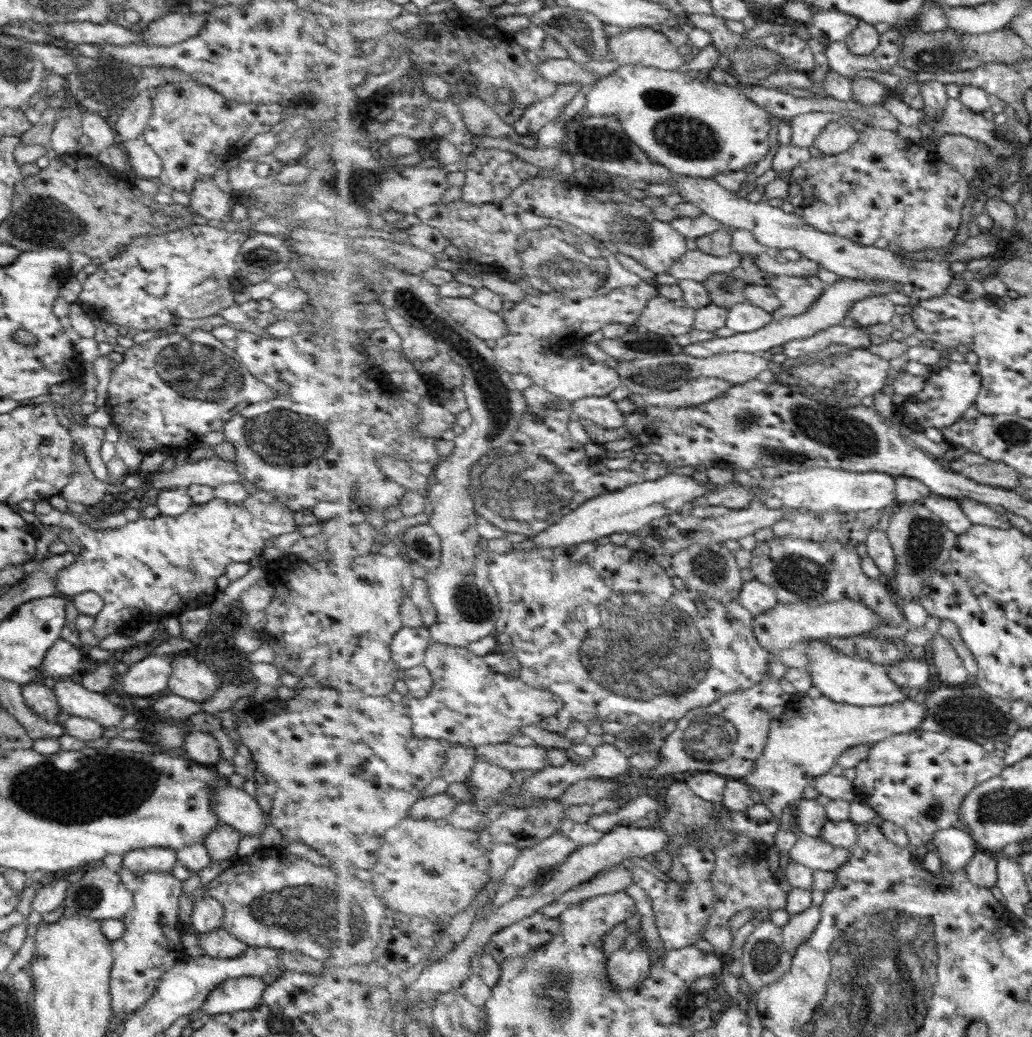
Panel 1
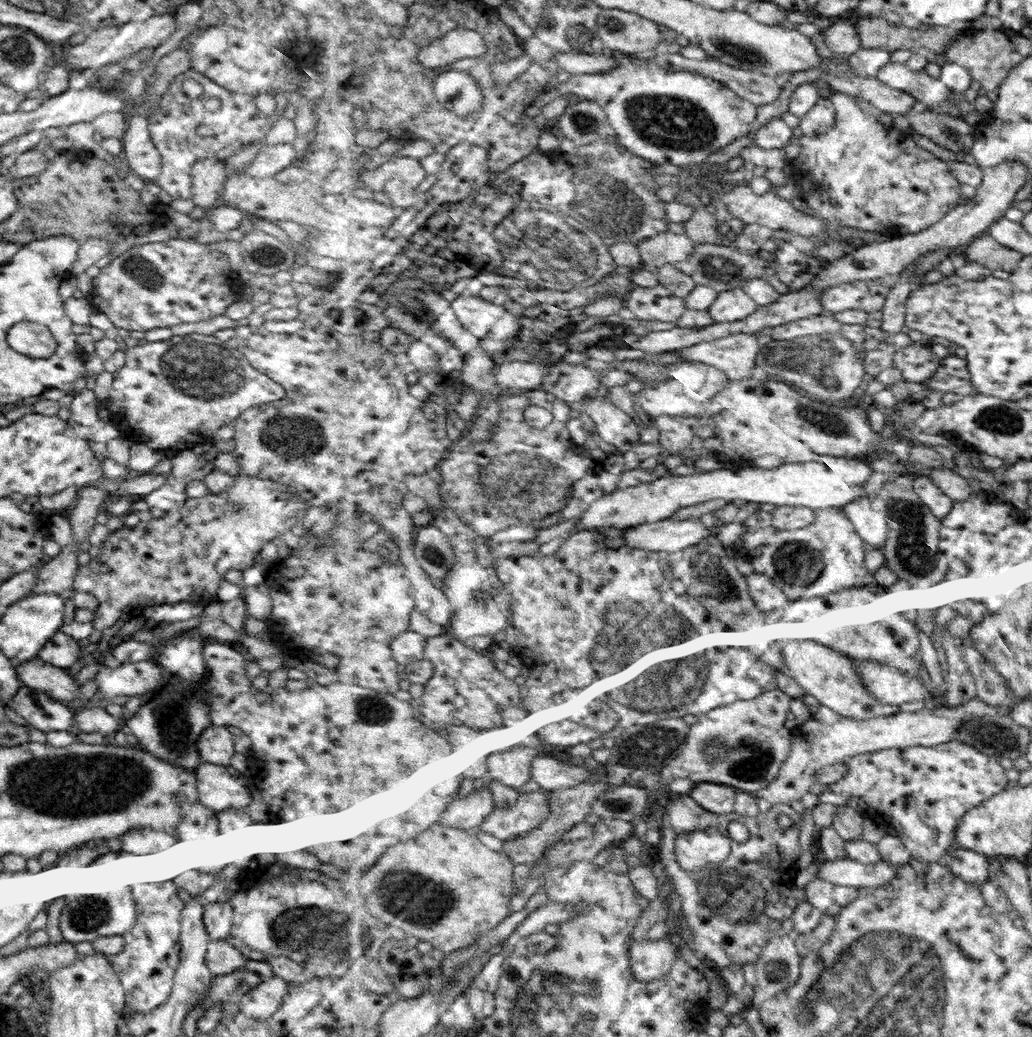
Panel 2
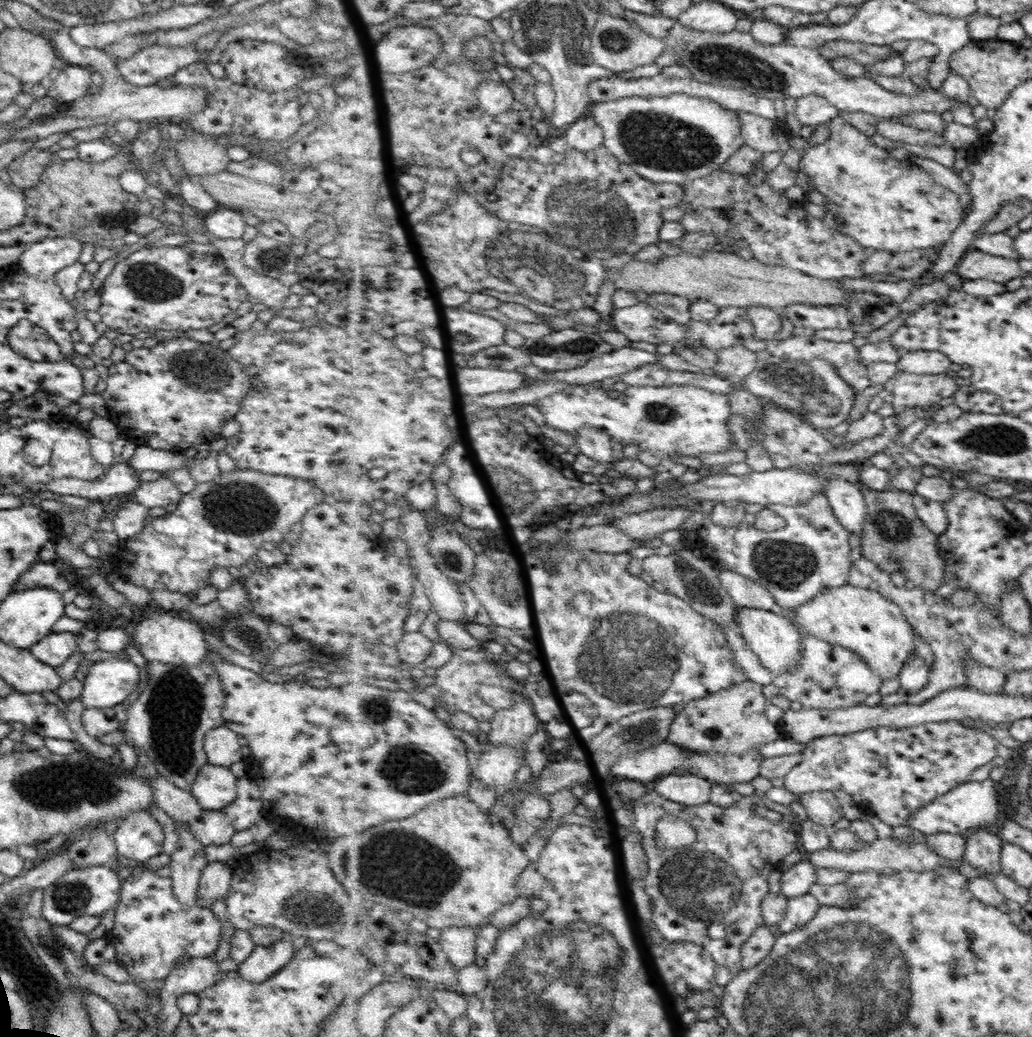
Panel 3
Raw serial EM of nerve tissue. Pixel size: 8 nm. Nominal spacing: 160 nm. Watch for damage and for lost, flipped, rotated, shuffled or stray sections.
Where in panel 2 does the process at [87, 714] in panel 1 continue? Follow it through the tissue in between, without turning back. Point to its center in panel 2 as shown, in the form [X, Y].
[53, 681]

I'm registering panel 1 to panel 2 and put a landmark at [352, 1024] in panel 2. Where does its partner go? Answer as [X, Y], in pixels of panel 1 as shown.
[340, 1003]

